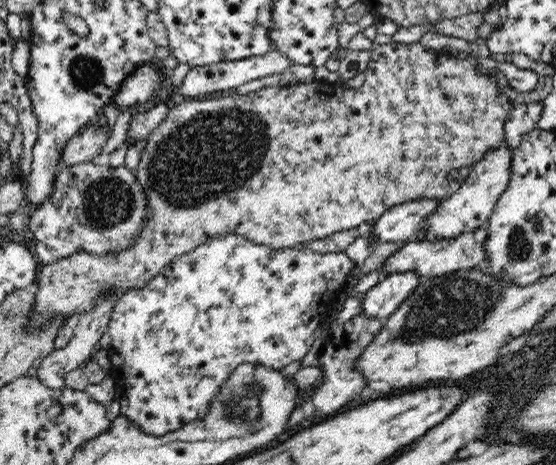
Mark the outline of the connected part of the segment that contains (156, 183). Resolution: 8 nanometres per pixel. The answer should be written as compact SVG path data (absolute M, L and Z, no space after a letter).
M416 41L416 43L398 43L392 42L391 44L382 44L382 45L374 45L371 49L371 60L369 61L369 65L366 69L366 77L365 82L359 88L346 88L345 85L337 85L330 83L323 83L320 81L313 81L309 84L299 84L299 85L288 85L287 87L279 87L279 86L266 86L261 89L256 90L255 92L250 92L248 94L237 94L234 93L232 95L228 95L225 97L219 97L215 99L184 99L179 102L179 105L172 107L169 109L168 115L162 120L158 126L156 126L149 134L146 139L146 145L144 145L144 149L142 149L142 153L140 153L140 161L138 161L138 166L136 169L136 180L140 182L140 186L144 189L144 196L146 196L146 206L148 206L148 211L145 212L143 221L141 222L140 230L138 231L138 235L134 237L134 241L132 241L132 245L130 247L126 247L126 249L120 249L120 251L114 251L112 253L104 253L104 255L96 255L95 253L88 253L87 251L76 251L72 253L72 255L68 255L68 257L62 257L57 261L50 262L46 265L43 265L40 269L40 273L38 273L37 283L37 291L34 293L34 307L30 309L30 313L28 313L28 319L26 319L26 323L24 323L24 332L39 332L40 330L45 330L50 324L52 320L56 318L62 318L64 323L69 320L77 320L78 316L82 315L84 312L89 312L95 308L95 305L106 296L110 294L122 295L124 292L128 290L134 290L136 288L141 288L145 286L145 283L148 283L151 279L154 279L154 276L160 275L162 270L165 267L168 267L170 263L172 263L177 257L192 251L195 247L206 243L209 239L224 235L224 234L236 234L239 236L244 236L244 238L250 240L251 242L262 244L263 246L270 246L272 248L296 248L300 245L306 244L308 241L316 241L316 239L324 239L329 235L343 232L348 229L352 229L358 227L362 224L367 224L370 221L374 221L378 219L385 211L396 207L397 205L402 205L406 202L416 201L416 200L438 200L439 202L446 197L446 189L448 189L448 173L452 171L452 169L460 169L460 167L468 167L470 163L474 163L474 161L480 161L482 157L489 150L496 149L502 144L504 141L504 119L510 115L510 110L513 108L514 103L508 98L505 94L500 94L498 92L498 79L494 72L492 75L488 74L484 76L484 74L478 74L474 67L470 65L471 59L466 58L452 58L444 51L438 51L434 49L427 49L422 45L421 42Z

